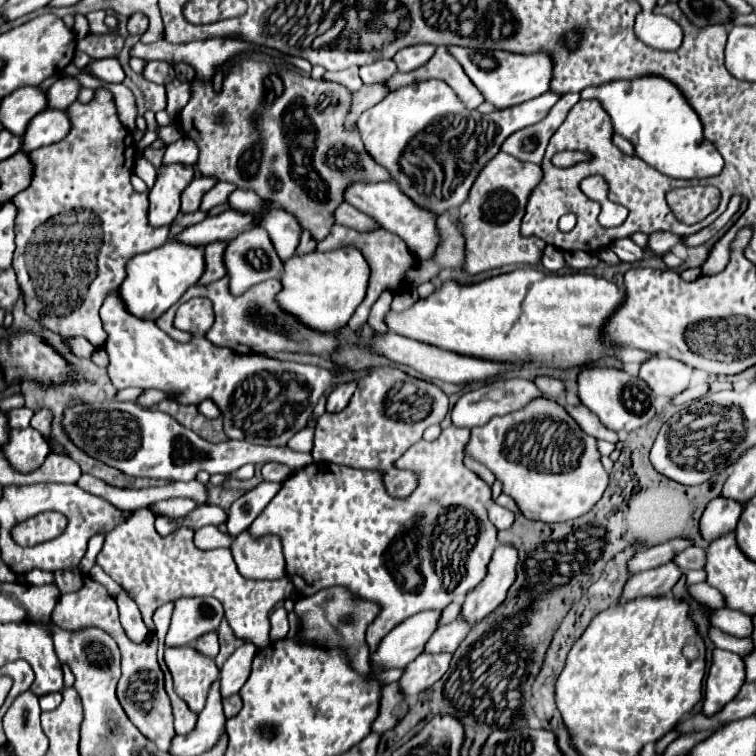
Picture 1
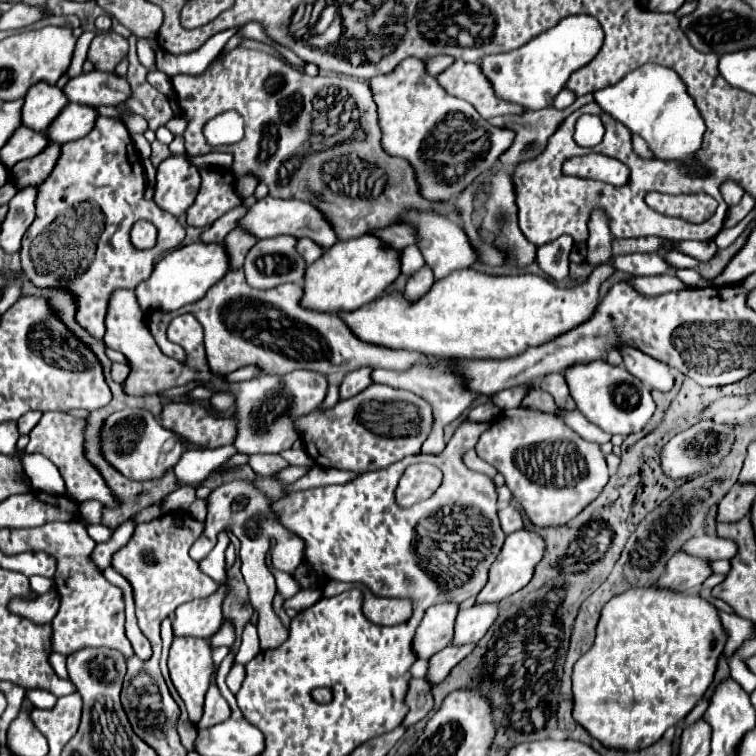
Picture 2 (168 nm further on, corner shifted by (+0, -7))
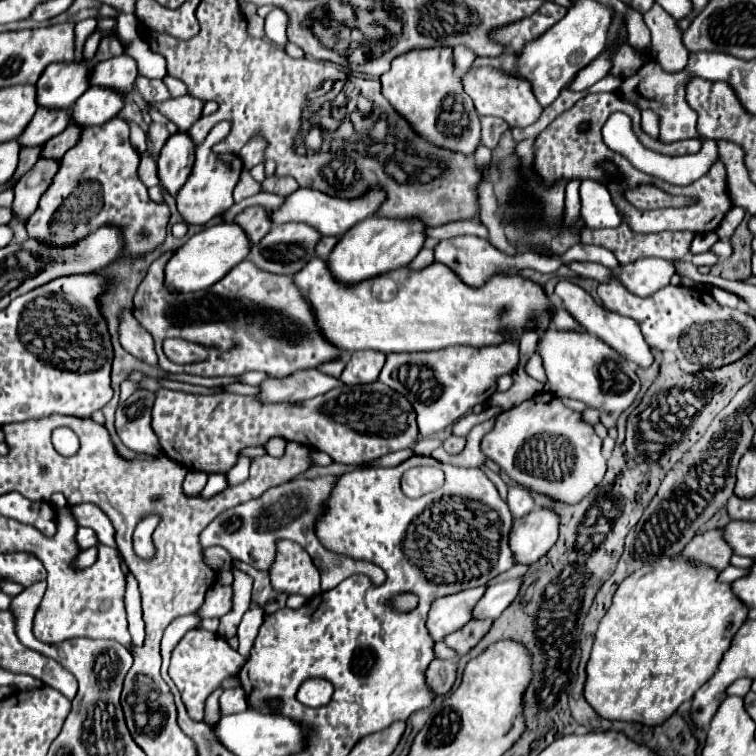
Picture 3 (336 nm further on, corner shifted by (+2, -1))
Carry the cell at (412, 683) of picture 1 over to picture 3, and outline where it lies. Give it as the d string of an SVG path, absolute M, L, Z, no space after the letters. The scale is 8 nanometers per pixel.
M469 621L459 631L447 635L445 645L455 649L457 655L461 657L461 655L469 653L483 639L483 635L489 631L489 627L491 627L491 621Z

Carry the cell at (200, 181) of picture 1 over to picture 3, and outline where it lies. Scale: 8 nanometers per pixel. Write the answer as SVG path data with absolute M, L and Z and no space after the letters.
M221 121L211 129L211 133L208 133L203 145L197 147L197 159L195 159L195 165L193 165L193 171L191 171L187 185L175 197L177 209L183 217L183 221L189 225L203 225L209 219L219 217L223 211L227 211L233 205L233 189L235 189L239 175L243 171L243 163L239 161L237 155L217 155L211 151L211 145L225 139L230 129L231 123L228 121Z

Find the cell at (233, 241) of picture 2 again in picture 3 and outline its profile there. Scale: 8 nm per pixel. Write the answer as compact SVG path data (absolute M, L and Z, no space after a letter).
M249 207L235 217L235 223L245 231L251 245L259 243L261 237L273 227L267 213L269 211L265 211L263 207Z

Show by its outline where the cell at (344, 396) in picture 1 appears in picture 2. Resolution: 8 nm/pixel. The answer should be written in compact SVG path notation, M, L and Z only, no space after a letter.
M361 367L361 369L345 375L345 379L343 379L343 383L341 383L341 399L355 397L355 395L361 393L365 387L369 387L369 385L373 383L371 373L373 373L371 367Z

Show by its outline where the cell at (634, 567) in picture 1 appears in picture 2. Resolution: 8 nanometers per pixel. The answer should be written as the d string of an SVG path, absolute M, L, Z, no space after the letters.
M697 535L683 545L689 555L701 555L707 559L733 559L737 555L737 543L733 539L723 539L719 535Z

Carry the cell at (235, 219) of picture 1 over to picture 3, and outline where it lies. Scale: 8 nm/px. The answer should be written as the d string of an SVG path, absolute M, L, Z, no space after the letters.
M299 187L297 191L293 191L291 195L285 197L281 207L271 211L271 221L275 225L279 225L279 223L305 223L323 235L341 237L357 221L371 217L375 213L375 209L379 209L379 201L383 201L381 189L371 189L371 193L367 193L367 197L361 197L359 201L339 201L337 197L327 197L325 193L321 193L317 189Z

